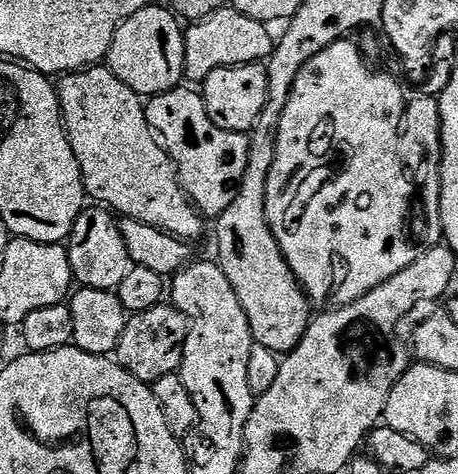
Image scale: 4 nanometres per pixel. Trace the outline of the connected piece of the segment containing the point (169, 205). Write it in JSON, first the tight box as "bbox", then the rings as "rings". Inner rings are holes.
{"bbox":[56,66,206,242],"rings":[[[90,66],[80,72],[62,75],[56,90],[61,103],[61,119],[65,121],[65,132],[69,135],[71,150],[75,150],[75,158],[79,162],[86,197],[120,214],[124,219],[155,226],[183,241],[194,242],[193,240],[199,239],[205,232],[206,221],[185,195],[181,179],[177,177],[176,164],[166,152],[165,145],[149,127],[142,97],[119,82],[119,78],[115,78],[115,74],[105,66]]]}

